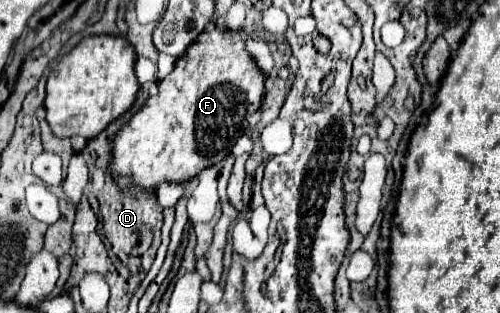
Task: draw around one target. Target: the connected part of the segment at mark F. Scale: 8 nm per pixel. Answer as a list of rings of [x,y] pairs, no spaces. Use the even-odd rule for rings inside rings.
[[[216,25],[206,27],[196,43],[192,43],[180,59],[176,59],[172,73],[168,73],[158,83],[158,93],[148,97],[144,107],[130,119],[122,131],[114,137],[114,161],[112,177],[126,189],[128,185],[140,185],[144,189],[156,191],[162,183],[186,183],[196,177],[202,169],[216,165],[226,155],[230,155],[234,143],[248,129],[250,115],[260,107],[264,95],[266,75],[256,67],[256,61],[246,51],[246,37],[242,31],[220,29]]]

